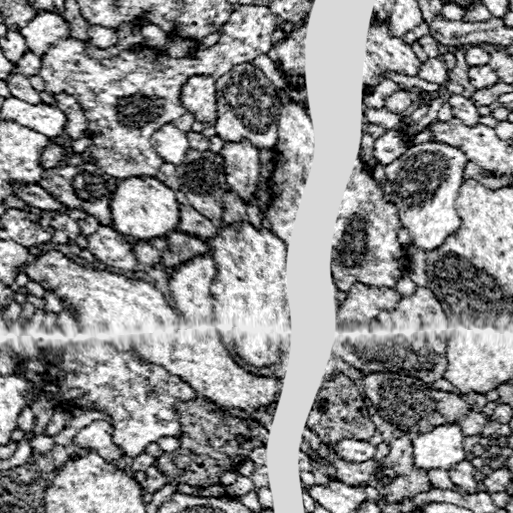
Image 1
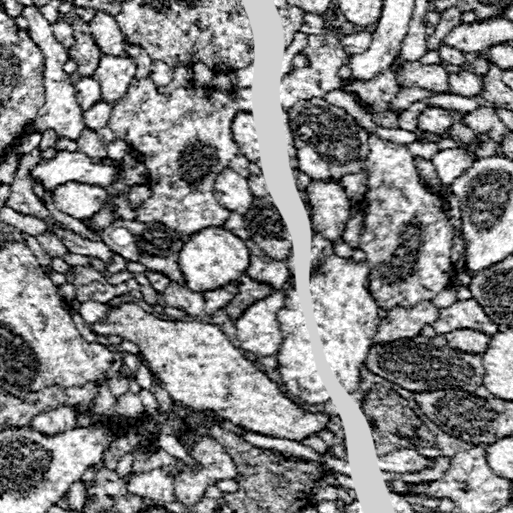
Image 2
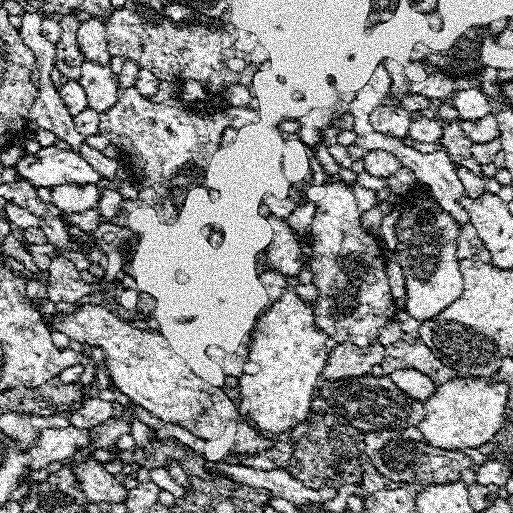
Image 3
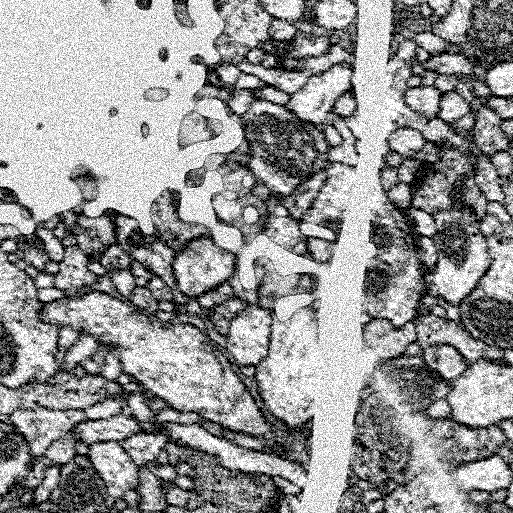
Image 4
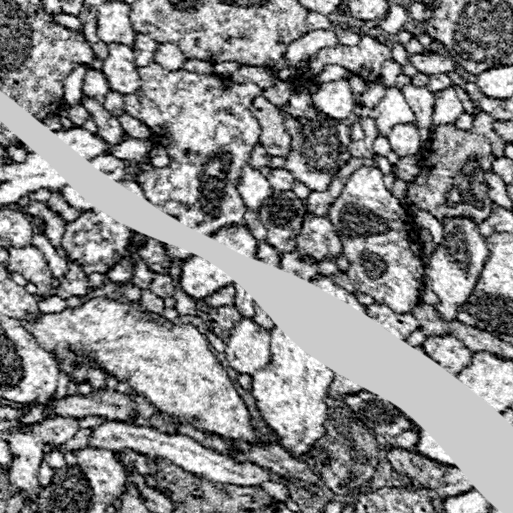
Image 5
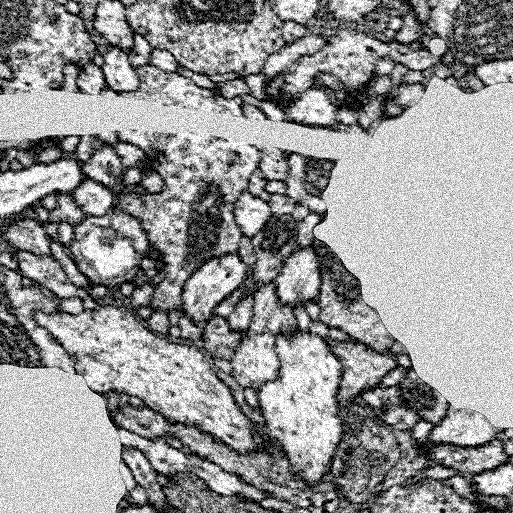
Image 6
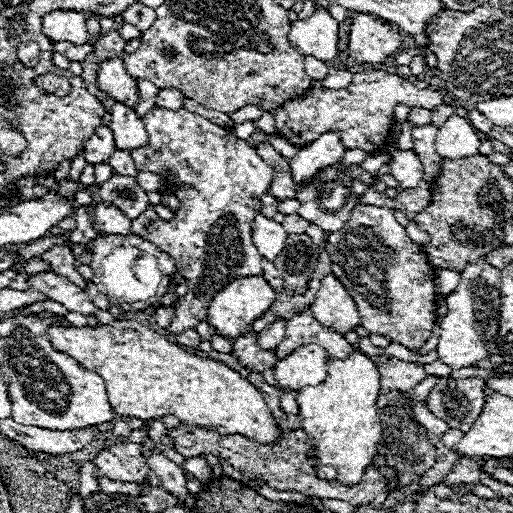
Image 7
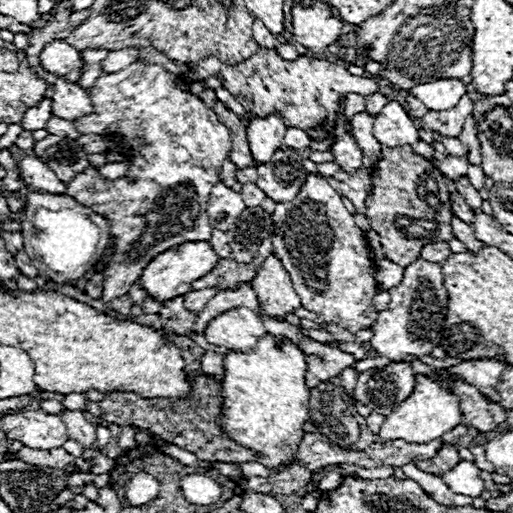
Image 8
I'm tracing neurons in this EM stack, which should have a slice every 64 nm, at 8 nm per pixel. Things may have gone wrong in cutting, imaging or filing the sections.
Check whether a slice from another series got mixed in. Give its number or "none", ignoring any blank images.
none

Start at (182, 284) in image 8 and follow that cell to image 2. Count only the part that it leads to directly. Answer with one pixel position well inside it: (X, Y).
(213, 259)

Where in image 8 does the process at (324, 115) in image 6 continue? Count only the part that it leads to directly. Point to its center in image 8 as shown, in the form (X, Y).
(263, 136)

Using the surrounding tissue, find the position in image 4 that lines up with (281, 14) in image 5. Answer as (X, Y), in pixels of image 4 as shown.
(240, 22)

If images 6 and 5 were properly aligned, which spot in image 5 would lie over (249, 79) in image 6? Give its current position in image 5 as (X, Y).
(263, 70)

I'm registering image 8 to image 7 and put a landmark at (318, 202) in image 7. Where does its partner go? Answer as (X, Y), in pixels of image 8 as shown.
(273, 172)

